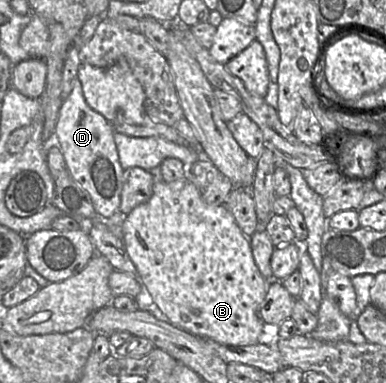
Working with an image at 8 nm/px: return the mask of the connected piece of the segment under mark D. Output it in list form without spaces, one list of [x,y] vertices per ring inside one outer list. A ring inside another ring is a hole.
[[[78,78],[73,81],[73,88],[68,97],[62,101],[54,134],[56,137],[55,146],[59,146],[65,165],[72,178],[89,194],[96,215],[103,220],[110,218],[119,211],[123,192],[124,169],[119,162],[118,151],[110,122],[87,104]]]

